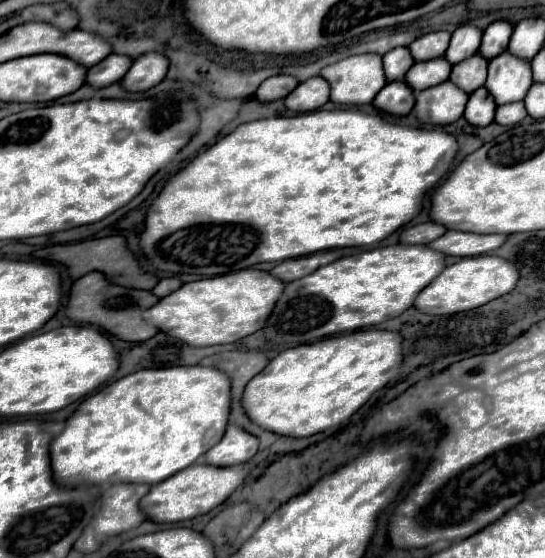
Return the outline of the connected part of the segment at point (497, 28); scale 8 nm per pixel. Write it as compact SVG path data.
M492 22L486 30L484 30L484 36L482 36L482 44L480 44L480 54L486 58L486 60L492 60L496 58L498 54L502 54L502 50L508 48L508 42L510 42L510 36L512 36L512 24L508 22Z

